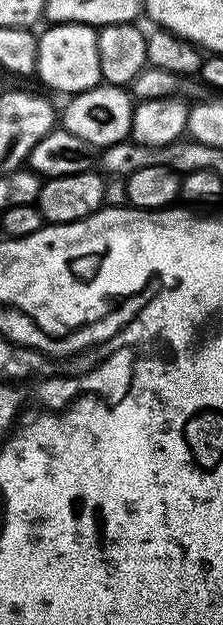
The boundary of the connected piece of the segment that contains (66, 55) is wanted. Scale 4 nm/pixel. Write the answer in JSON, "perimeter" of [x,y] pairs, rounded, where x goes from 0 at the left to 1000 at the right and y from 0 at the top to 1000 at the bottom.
{"perimeter":[[[247,37],[166,58],[170,90],[161,120],[206,139],[265,146],[278,155],[350,152],[444,138],[462,131],[448,117],[448,78],[439,50],[372,37]]]}

